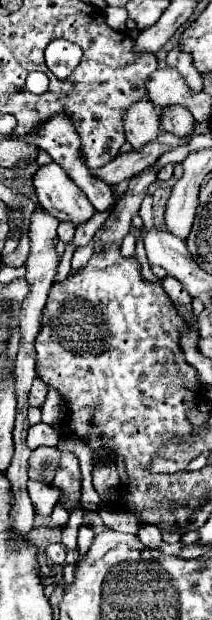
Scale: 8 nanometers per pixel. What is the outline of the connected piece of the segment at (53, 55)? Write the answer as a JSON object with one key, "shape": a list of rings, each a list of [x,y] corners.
{"shape":[[[64,39],[54,40],[45,49],[45,63],[57,79],[65,81],[81,63],[81,47]]]}

